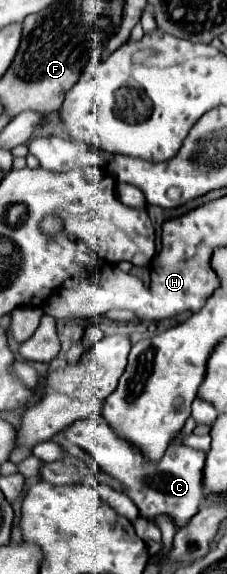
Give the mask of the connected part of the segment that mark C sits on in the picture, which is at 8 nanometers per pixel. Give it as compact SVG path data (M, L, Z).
M102 415L74 421L74 425L70 425L64 433L70 443L88 451L104 473L112 475L114 479L126 485L126 495L136 503L136 507L144 517L152 519L154 515L168 513L180 527L184 527L190 521L190 517L198 513L200 501L204 497L202 491L202 469L206 459L204 451L172 443L158 465L150 463L130 443L120 439L108 427Z

